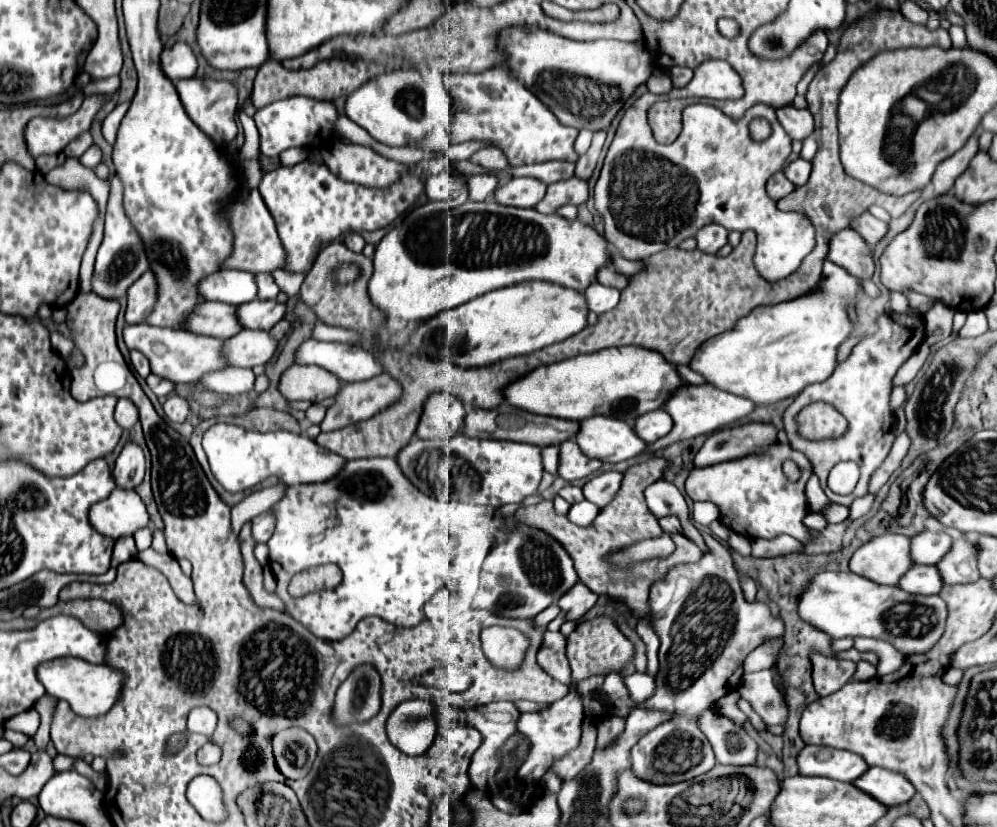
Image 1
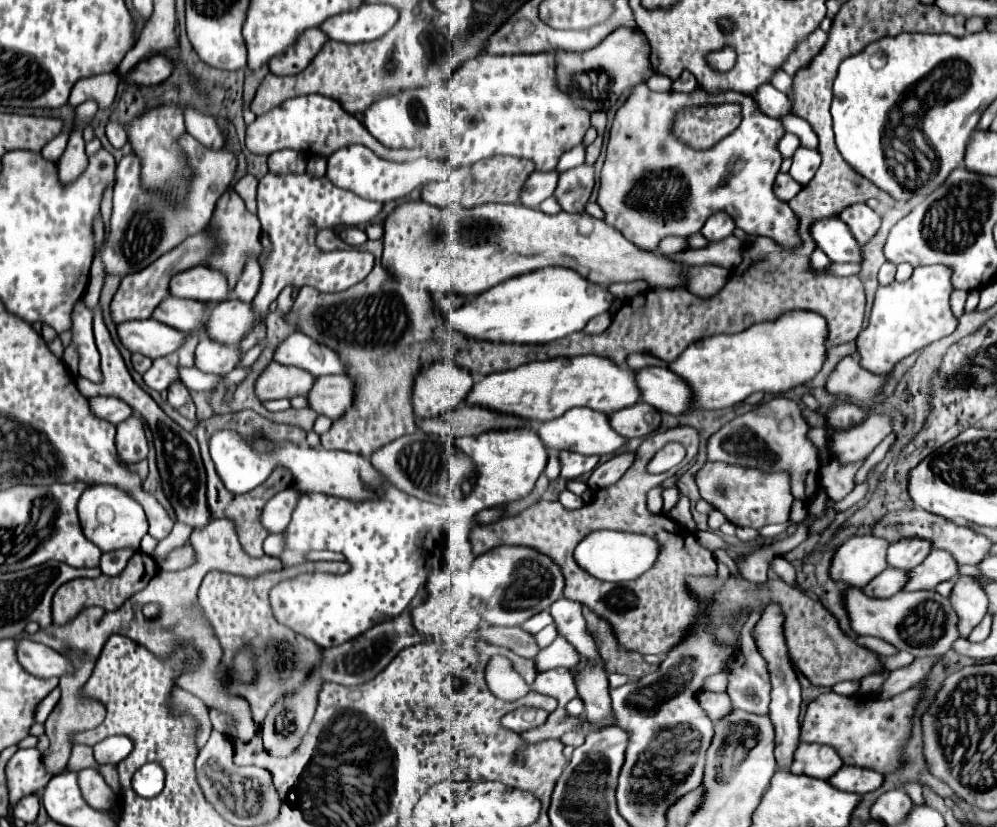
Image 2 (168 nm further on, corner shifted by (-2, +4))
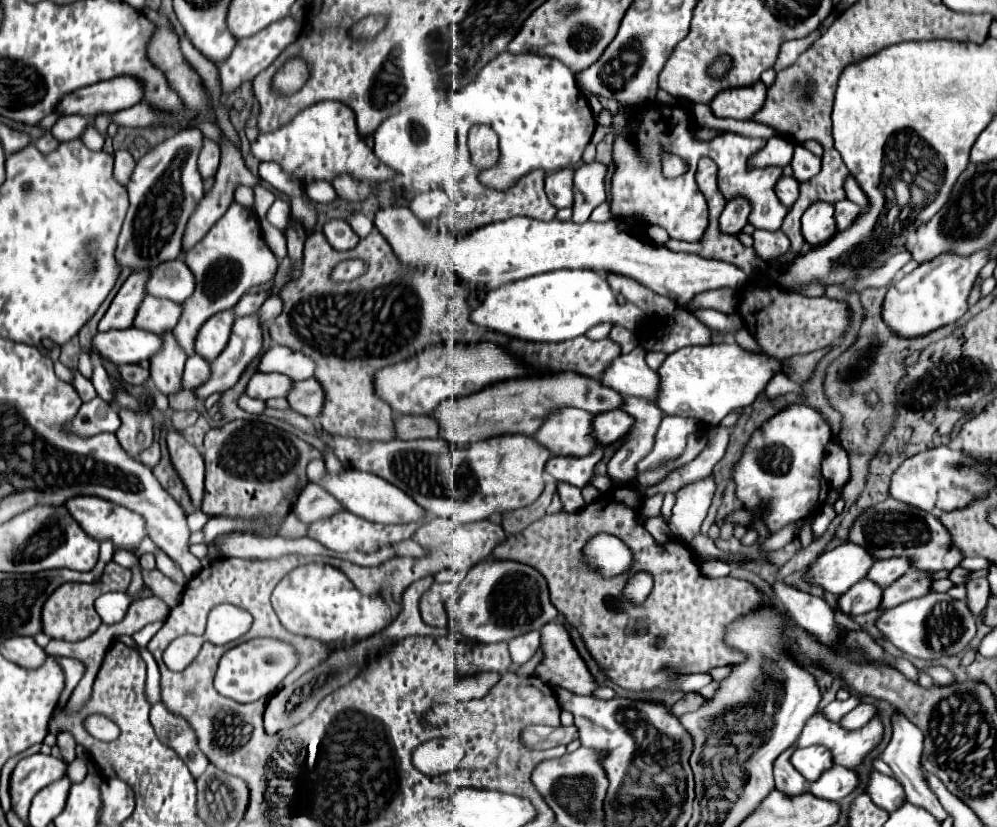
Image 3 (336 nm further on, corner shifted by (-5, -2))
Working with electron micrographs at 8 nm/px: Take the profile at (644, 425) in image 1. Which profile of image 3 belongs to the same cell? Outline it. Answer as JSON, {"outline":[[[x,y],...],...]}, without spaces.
{"outline":[[[619,409],[597,413],[593,417],[593,439],[601,447],[611,445],[629,431],[631,423],[633,419],[627,413],[621,413]]]}

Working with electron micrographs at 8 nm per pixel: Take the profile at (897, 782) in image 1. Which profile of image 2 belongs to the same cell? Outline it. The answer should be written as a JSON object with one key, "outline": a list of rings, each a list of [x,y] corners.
{"outline":[[[844,765],[842,771],[838,771],[838,775],[834,775],[834,779],[830,781],[830,785],[838,787],[840,791],[850,791],[860,795],[880,789],[882,783],[884,783],[882,773],[858,765]]]}

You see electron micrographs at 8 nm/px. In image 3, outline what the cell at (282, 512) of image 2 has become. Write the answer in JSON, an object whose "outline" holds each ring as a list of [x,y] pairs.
{"outline":[[[309,483],[299,495],[299,501],[293,507],[293,511],[297,513],[297,517],[301,517],[301,521],[313,523],[319,519],[327,519],[333,513],[341,513],[345,511],[345,507],[339,505],[339,501],[333,495],[329,495],[325,487]]]}

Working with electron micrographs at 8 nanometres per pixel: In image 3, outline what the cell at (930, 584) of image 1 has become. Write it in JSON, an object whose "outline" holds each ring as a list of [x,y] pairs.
{"outline":[[[859,581],[847,593],[843,593],[837,601],[837,611],[845,615],[863,615],[879,607],[881,603],[881,587],[871,581]]]}

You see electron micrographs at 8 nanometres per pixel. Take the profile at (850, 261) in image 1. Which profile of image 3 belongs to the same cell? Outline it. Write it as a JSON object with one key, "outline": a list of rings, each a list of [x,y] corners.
{"outline":[[[815,201],[801,217],[803,223],[803,237],[809,245],[821,245],[825,239],[837,233],[835,219],[833,219],[833,205],[825,201]]]}

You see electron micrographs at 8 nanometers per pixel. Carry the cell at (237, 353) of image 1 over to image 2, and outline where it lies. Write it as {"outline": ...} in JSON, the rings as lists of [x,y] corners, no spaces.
{"outline":[[[202,337],[196,347],[196,367],[204,373],[226,375],[242,359],[242,349],[238,345],[224,345],[210,337]]]}

